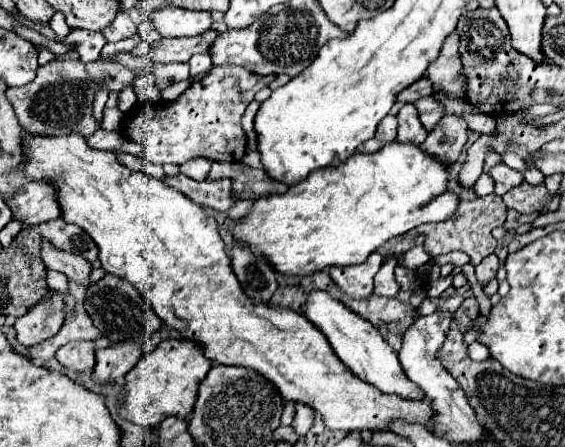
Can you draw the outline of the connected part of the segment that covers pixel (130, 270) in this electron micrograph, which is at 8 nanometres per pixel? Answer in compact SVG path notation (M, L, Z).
M23 135L25 173L31 179L49 177L59 191L59 205L63 219L85 229L99 247L99 261L107 273L131 281L151 303L153 311L171 329L177 329L185 339L203 345L205 357L221 365L249 367L265 375L281 393L285 401L303 403L321 413L325 427L339 431L389 431L391 423L401 419L405 423L429 425L433 419L429 399L401 399L399 395L385 395L357 375L335 355L327 337L301 313L269 303L253 303L237 277L233 275L225 245L219 237L217 223L211 215L197 207L187 195L167 187L159 179L143 171L123 167L111 151L97 151L85 143L81 135L39 137Z

